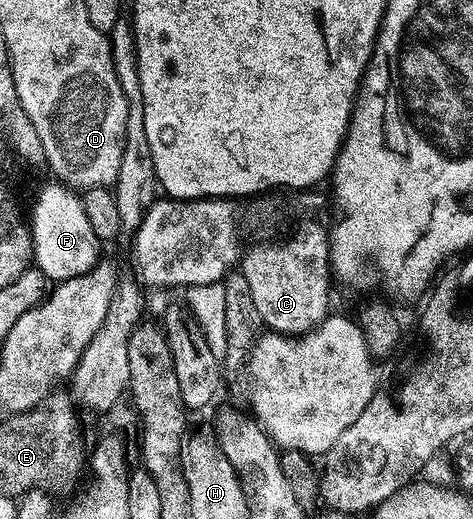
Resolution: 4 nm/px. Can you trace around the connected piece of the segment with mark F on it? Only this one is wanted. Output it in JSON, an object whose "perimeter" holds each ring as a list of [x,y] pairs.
{"perimeter":[[[52,184],[40,193],[33,213],[31,209],[33,261],[48,280],[60,283],[67,278],[89,273],[100,262],[101,240],[83,211],[80,196],[62,184]]]}

